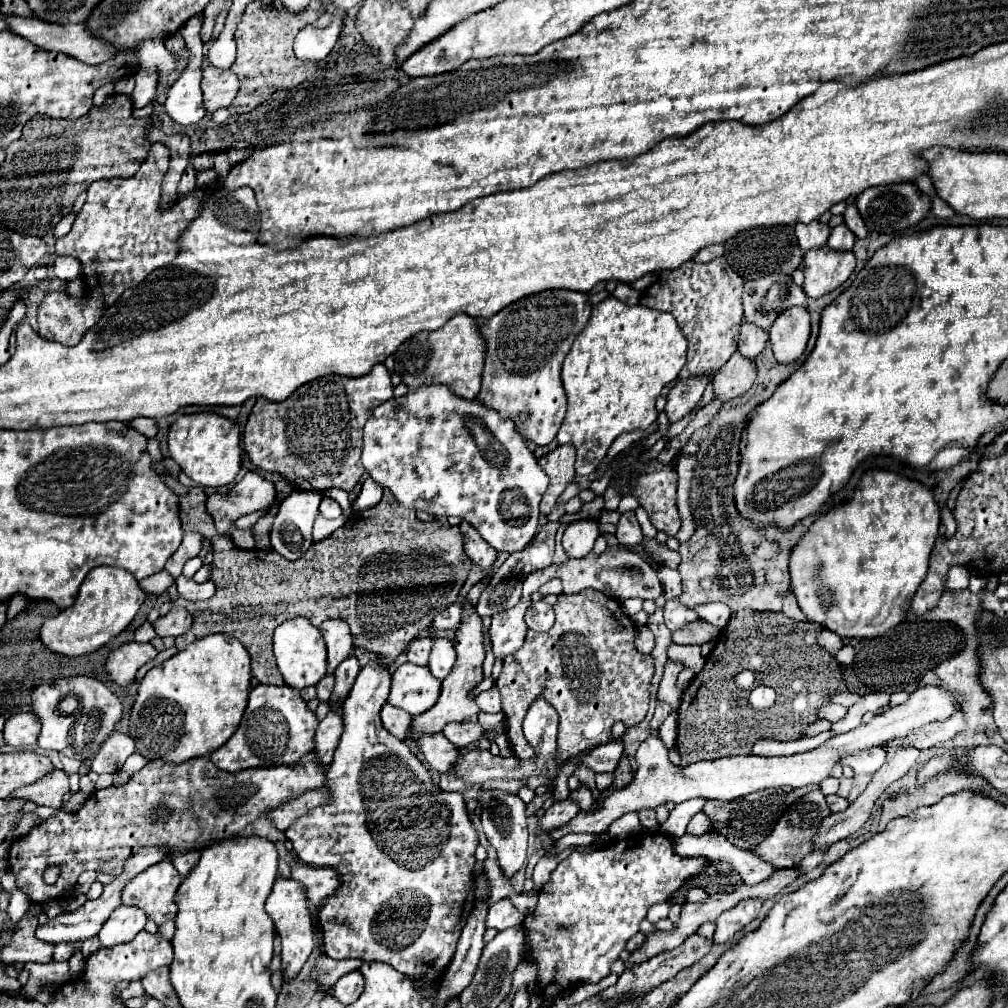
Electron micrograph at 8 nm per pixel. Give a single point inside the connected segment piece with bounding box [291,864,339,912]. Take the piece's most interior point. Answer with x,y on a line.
320,882

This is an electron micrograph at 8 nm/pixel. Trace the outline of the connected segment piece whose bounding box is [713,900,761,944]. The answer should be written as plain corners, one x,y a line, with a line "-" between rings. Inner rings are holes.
745,900
739,902
739,906
723,912
715,920
715,934
713,942
715,944
725,944
729,942
739,930
743,930
761,910
761,900

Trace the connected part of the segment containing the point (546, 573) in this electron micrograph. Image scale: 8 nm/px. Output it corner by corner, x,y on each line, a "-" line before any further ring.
615,546
615,548
607,548
603,554
587,554
585,558
567,558
567,562
559,564
559,566
547,566
543,570
537,570
533,574
529,574
523,582
525,600
529,598
529,594
537,592
539,586
543,586
547,580
551,578
559,578
563,584
563,592
565,594
577,594
585,588
597,590
607,594
609,598
615,600
627,600
627,598
649,598
649,600
657,600
661,596
661,584
657,578
657,572
653,570
653,566
637,552
625,548
625,546

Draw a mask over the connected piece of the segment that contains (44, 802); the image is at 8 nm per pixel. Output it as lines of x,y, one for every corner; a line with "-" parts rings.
53,768
45,778
35,782
33,786
19,788
11,798
25,798
39,806
61,806
63,796
69,792
69,774
65,770

